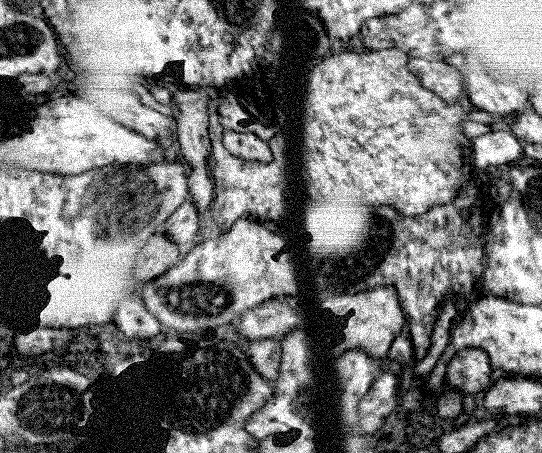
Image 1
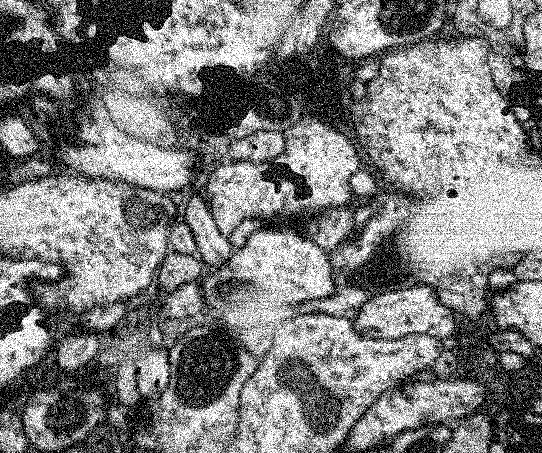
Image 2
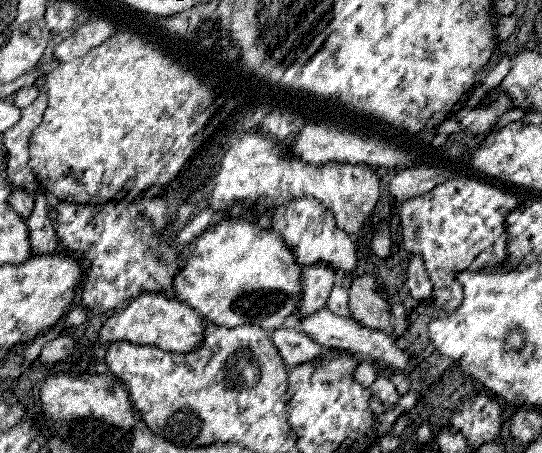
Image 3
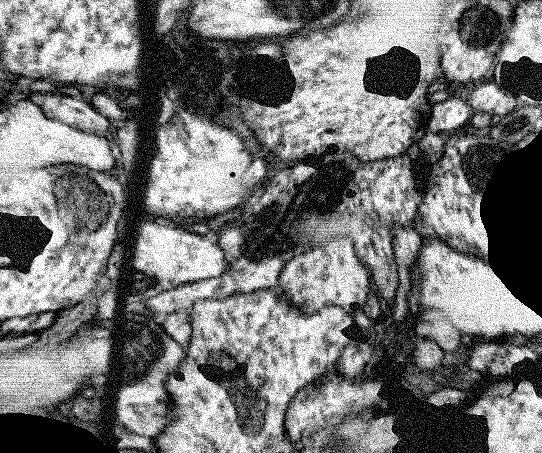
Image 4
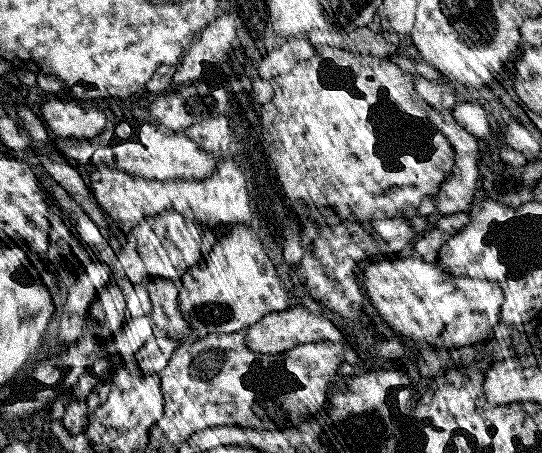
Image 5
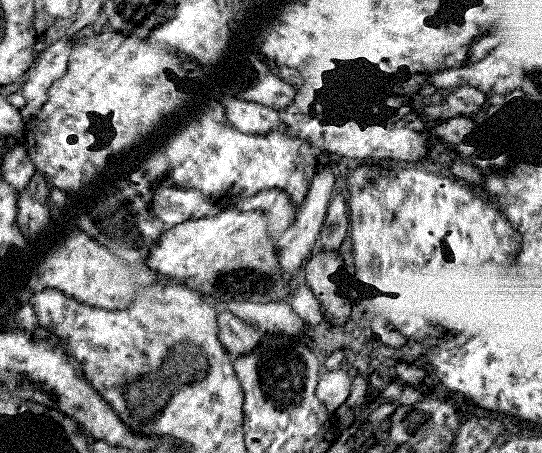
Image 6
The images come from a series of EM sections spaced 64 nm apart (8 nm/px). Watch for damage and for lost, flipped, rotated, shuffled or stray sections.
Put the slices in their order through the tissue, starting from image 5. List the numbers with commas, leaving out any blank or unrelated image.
5, 3, 6, 2, 4, 1

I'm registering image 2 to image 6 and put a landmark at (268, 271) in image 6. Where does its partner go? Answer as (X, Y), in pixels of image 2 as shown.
(234, 282)

